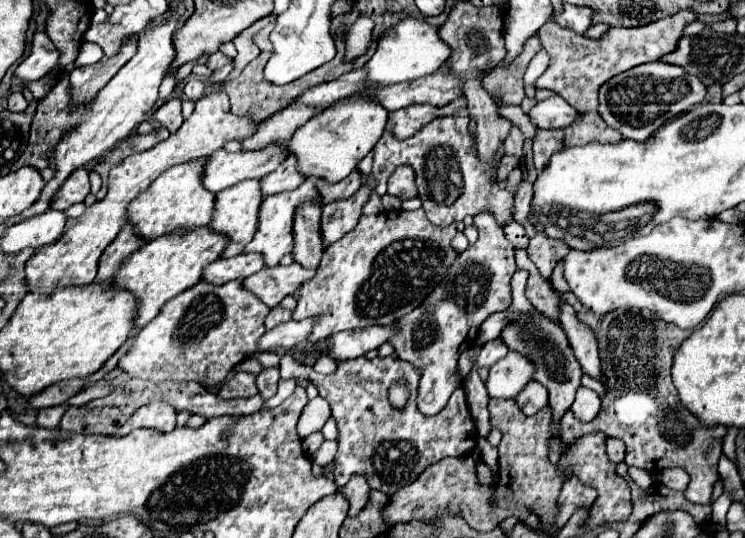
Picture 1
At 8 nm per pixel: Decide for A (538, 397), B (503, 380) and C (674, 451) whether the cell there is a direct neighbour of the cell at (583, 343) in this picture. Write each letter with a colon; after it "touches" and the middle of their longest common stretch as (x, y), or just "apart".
A: apart
B: apart
C: touches (589, 328)

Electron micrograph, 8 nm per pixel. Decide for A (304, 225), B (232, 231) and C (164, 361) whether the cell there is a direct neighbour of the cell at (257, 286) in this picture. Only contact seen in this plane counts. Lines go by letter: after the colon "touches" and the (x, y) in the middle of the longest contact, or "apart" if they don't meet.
A: touches (303, 266)
B: apart
C: touches (254, 295)

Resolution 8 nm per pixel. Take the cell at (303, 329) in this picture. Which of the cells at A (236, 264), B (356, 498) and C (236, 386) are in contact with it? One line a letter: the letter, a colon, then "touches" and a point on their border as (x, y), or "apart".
A: apart
B: apart
C: apart

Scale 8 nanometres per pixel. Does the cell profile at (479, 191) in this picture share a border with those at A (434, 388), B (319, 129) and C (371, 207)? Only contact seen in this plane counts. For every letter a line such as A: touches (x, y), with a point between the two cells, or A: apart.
A: touches (492, 215)
B: touches (378, 140)
C: touches (376, 192)

